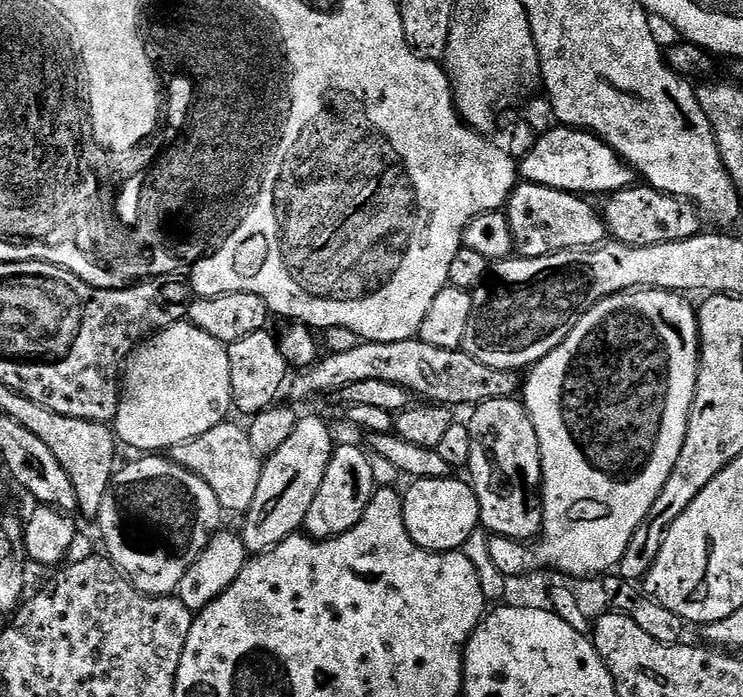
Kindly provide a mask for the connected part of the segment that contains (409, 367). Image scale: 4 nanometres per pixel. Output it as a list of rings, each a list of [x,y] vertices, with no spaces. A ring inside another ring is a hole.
[[[419,338],[402,342],[356,342],[353,348],[344,348],[329,356],[321,355],[309,368],[299,369],[287,385],[286,396],[292,400],[308,400],[318,392],[339,394],[354,382],[370,382],[370,378],[378,378],[378,382],[394,382],[434,404],[475,406],[494,398],[515,397],[522,388],[521,377],[516,376],[519,375],[515,371],[482,366],[478,358],[460,348],[430,346],[430,342]]]

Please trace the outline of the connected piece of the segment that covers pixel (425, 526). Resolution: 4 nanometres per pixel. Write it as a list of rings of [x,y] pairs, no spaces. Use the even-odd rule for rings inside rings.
[[[451,476],[411,481],[403,493],[403,521],[407,533],[417,546],[428,552],[459,551],[481,525],[476,492],[471,483],[456,479]]]

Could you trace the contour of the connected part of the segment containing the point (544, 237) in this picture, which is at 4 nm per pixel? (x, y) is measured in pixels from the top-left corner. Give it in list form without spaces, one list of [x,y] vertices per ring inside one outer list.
[[[517,183],[508,196],[506,215],[508,228],[512,231],[512,242],[517,253],[521,252],[528,260],[540,260],[543,256],[552,256],[563,253],[565,250],[592,250],[605,243],[606,229],[603,215],[591,208],[585,197],[576,195],[575,192],[563,192],[546,186]]]

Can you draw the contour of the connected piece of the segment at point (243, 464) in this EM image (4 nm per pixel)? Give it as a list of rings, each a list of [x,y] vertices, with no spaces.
[[[225,422],[214,426],[214,430],[206,430],[206,434],[198,434],[198,438],[183,440],[170,450],[170,458],[178,466],[198,474],[210,490],[214,490],[214,498],[218,498],[221,509],[225,513],[247,512],[260,481],[261,457],[256,455],[250,446],[250,438],[243,427],[233,422]]]

